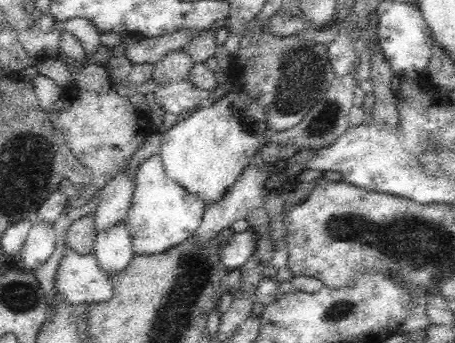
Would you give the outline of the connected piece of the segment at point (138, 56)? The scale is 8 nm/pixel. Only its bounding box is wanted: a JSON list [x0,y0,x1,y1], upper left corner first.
[124,32,200,65]

